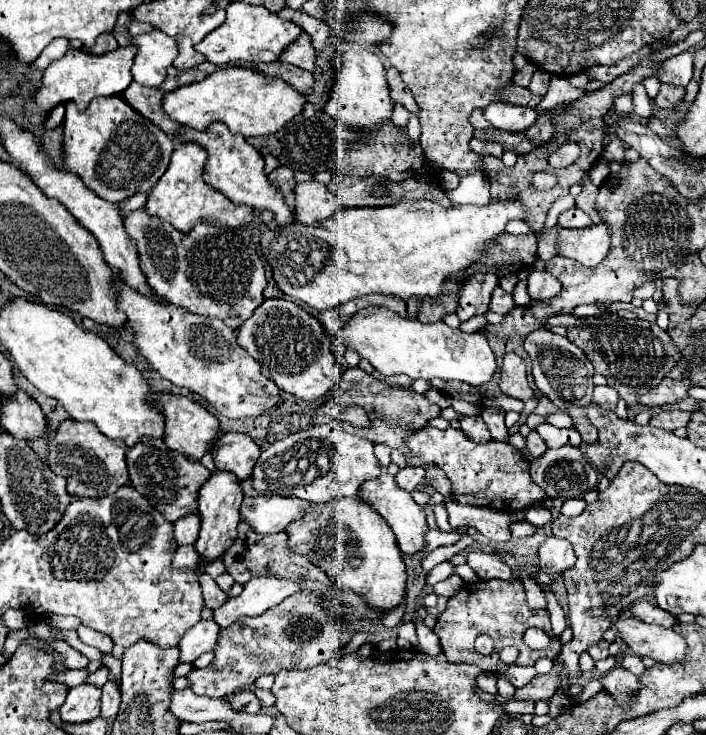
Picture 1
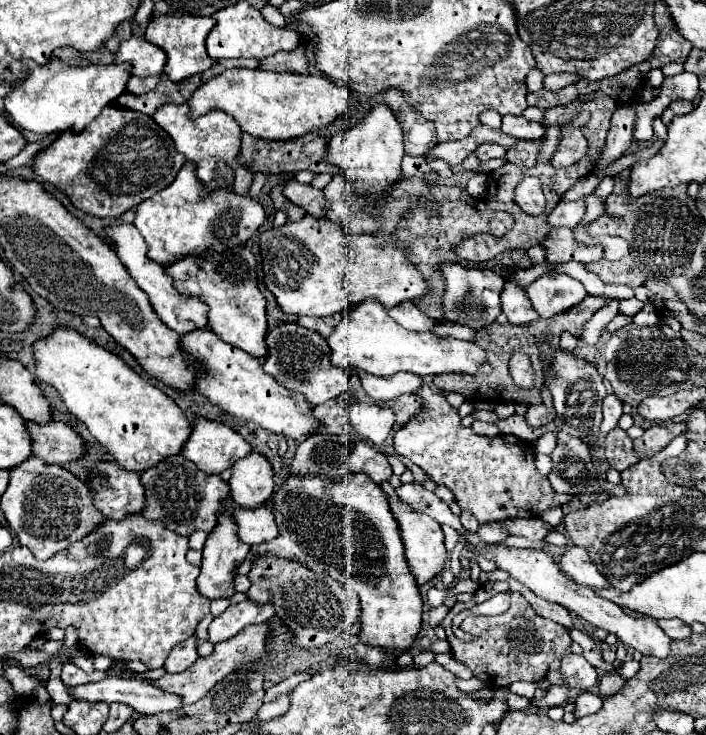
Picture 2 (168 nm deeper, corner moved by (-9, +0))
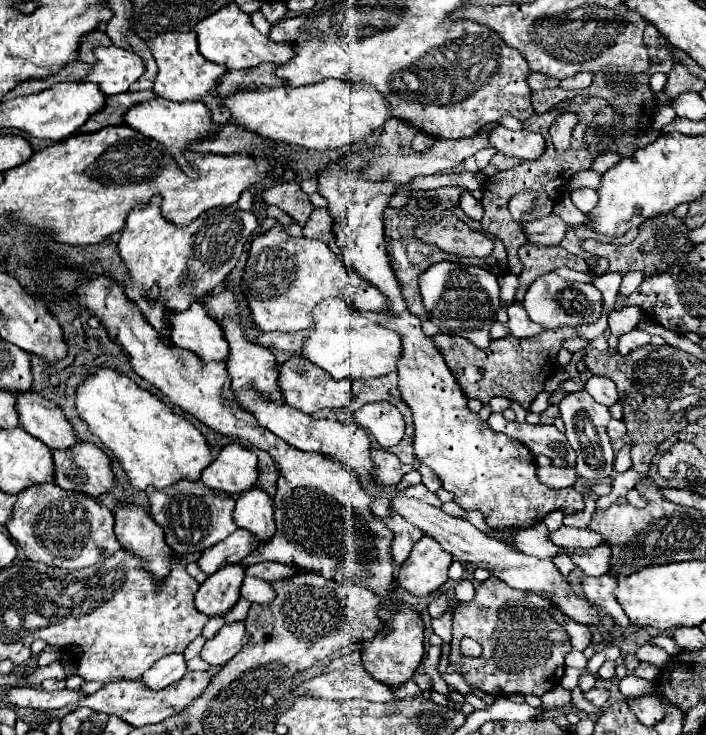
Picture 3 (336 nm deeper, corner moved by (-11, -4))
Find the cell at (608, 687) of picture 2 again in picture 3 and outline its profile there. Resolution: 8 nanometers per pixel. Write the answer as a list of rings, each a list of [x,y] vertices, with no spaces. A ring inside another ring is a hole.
[[[595,687],[595,689],[587,691],[585,697],[587,697],[595,707],[603,707],[603,705],[607,703],[607,699],[609,699],[609,691],[607,691],[605,687]]]

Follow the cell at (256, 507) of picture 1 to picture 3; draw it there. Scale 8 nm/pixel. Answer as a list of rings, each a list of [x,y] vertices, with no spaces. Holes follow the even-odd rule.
[[[239,527],[235,533],[231,533],[231,537],[223,539],[221,543],[207,549],[199,559],[199,567],[207,575],[211,575],[227,563],[239,563],[243,557],[247,557],[249,553],[255,551],[257,543],[259,543],[259,539],[251,531]]]

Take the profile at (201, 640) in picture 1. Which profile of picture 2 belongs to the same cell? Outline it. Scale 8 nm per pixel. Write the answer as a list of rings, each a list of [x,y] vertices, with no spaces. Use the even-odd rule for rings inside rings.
[[[189,637],[187,641],[183,641],[181,645],[177,645],[177,647],[171,649],[171,653],[169,653],[163,669],[165,669],[167,673],[181,673],[181,671],[185,671],[187,667],[191,667],[197,657],[199,657],[199,655],[197,655],[195,637]]]

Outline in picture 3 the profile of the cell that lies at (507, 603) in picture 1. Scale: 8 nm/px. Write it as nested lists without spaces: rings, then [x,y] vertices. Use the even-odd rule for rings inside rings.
[[[497,577],[485,579],[475,589],[475,599],[471,603],[459,603],[459,607],[453,613],[453,639],[451,639],[451,661],[457,661],[467,671],[465,681],[469,685],[477,685],[483,693],[495,695],[543,695],[549,689],[559,685],[559,679],[565,671],[565,655],[571,651],[569,637],[561,625],[557,625],[549,617],[551,605],[543,601],[537,593],[527,593],[519,589],[511,589],[507,583],[499,581]],[[463,637],[475,639],[483,647],[481,657],[465,657],[459,653],[459,643]]]

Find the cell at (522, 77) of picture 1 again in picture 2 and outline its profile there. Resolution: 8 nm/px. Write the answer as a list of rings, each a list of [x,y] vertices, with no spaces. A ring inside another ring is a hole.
[[[533,69],[529,75],[527,75],[527,89],[529,91],[539,91],[543,89],[543,73],[539,69]]]

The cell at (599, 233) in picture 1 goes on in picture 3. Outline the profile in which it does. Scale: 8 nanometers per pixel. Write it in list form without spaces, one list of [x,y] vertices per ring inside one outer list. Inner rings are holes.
[[[525,243],[519,247],[519,257],[523,261],[523,273],[519,275],[519,289],[515,299],[521,301],[523,293],[527,291],[527,287],[541,275],[555,271],[557,267],[569,267],[575,271],[589,271],[589,265],[583,257],[571,255],[567,253],[561,245],[551,245],[551,247],[543,247],[543,245],[533,245],[533,243]]]

